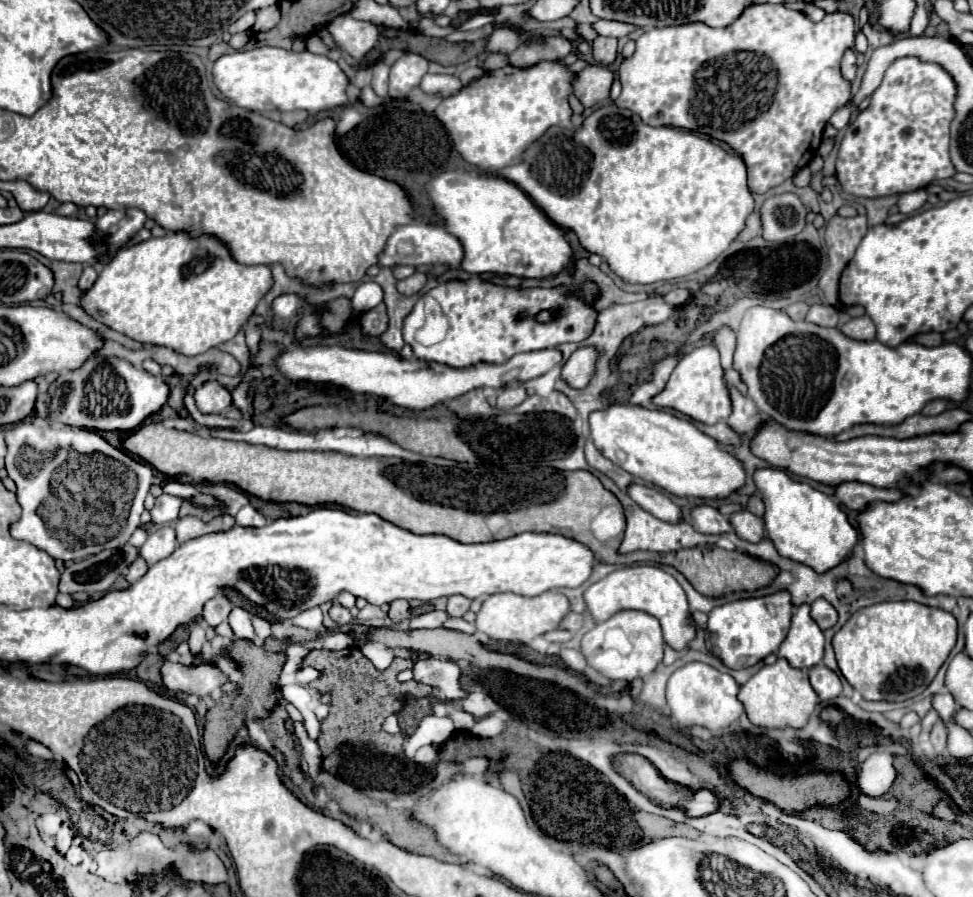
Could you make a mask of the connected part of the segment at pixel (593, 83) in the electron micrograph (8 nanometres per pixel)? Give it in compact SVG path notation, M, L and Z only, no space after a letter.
M597 63L575 73L571 81L573 91L577 99L583 103L583 107L591 107L599 101L605 101L609 97L611 83L613 83L613 73L605 65Z

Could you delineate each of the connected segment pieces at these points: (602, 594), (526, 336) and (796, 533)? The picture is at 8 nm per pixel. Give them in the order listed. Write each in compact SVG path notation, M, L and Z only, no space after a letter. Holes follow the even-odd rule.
M629 565L609 573L601 581L587 587L585 603L595 621L605 621L613 617L617 611L625 611L625 609L637 609L657 617L661 623L665 643L675 651L689 647L689 643L697 637L697 625L691 621L691 611L689 611L689 601L685 599L685 591L681 591L681 585L677 583L677 579L673 579L673 575L653 565Z
M471 277L467 281L447 281L439 283L435 289L429 291L429 295L439 303L441 313L447 317L449 329L443 341L435 345L423 345L417 341L417 331L425 325L425 303L423 299L415 305L415 309L405 319L403 327L403 339L413 347L415 357L425 361L437 361L449 367L467 367L475 365L479 361L489 363L505 363L517 353L525 351L539 351L557 347L567 341L583 341L591 335L595 325L595 311L591 309L593 303L593 285L585 287L587 297L579 299L571 295L567 289L525 289L517 291L511 287L499 287L491 283L483 283L479 277ZM563 307L563 313L555 317L551 323L543 325L533 319L533 315L541 309L559 309ZM523 313L527 319L517 321L517 315Z
M759 469L753 477L765 503L763 521L767 535L783 557L805 563L813 567L813 571L829 571L829 567L837 567L841 559L849 559L861 535L833 497L813 489L809 483L793 481L781 469Z

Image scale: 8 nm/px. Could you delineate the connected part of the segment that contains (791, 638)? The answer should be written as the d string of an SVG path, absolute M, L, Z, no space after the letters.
M799 605L791 617L791 629L781 643L777 657L789 661L791 667L811 669L823 659L823 631L809 615L809 605Z

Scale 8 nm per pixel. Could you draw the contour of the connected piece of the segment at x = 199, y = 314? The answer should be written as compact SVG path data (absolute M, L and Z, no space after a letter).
M169 233L167 237L151 237L139 245L121 249L109 263L105 263L105 269L99 273L93 287L81 293L79 305L87 315L129 339L167 347L181 355L199 355L233 339L251 317L261 297L269 291L271 283L271 269L267 265L249 267L235 263L227 247L209 235L191 239L185 233Z

